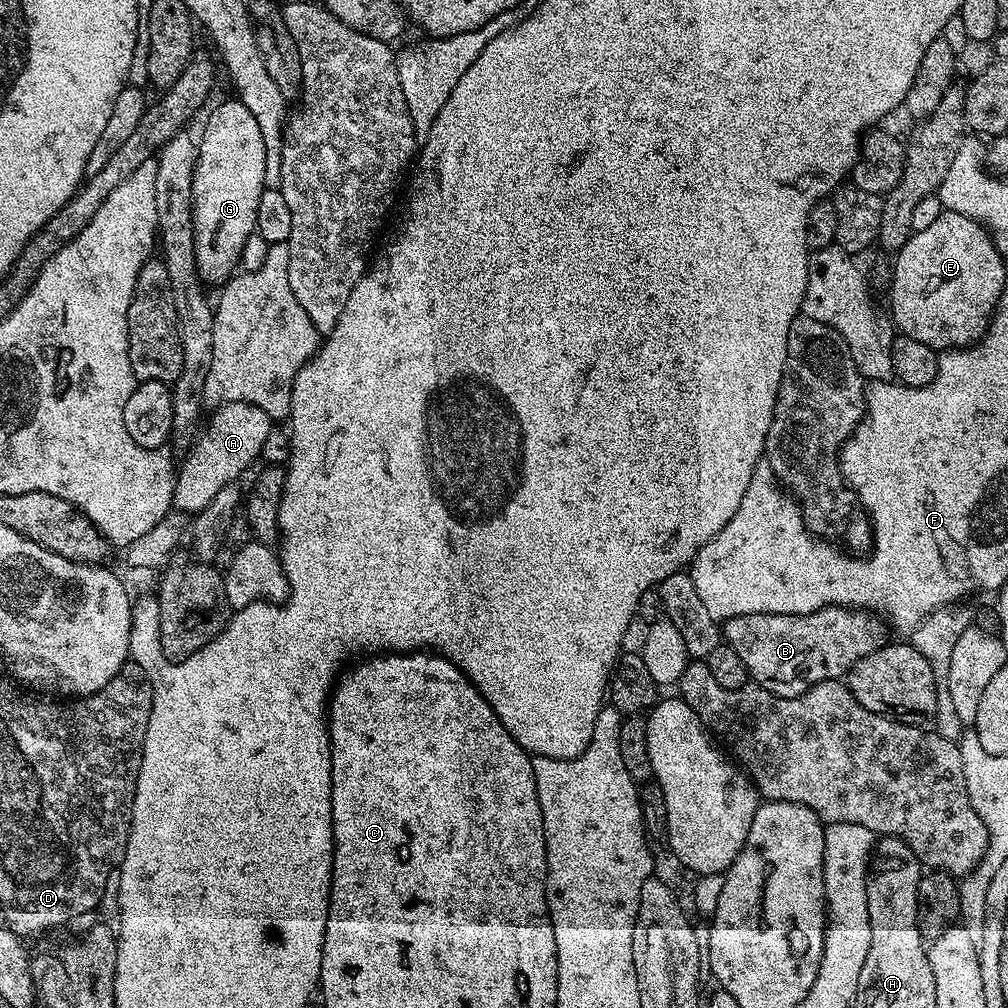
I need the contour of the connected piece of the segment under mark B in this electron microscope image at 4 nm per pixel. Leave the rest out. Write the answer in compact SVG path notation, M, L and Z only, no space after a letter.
M833 606L801 616L737 612L725 620L728 621L722 624L723 639L742 658L749 681L782 698L801 696L822 682L847 677L859 660L883 648L890 640L885 621L858 608Z

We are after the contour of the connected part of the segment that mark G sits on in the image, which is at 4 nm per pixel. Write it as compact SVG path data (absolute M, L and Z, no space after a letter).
M238 98L220 104L208 116L204 133L198 136L194 190L192 191L192 213L194 214L194 250L198 274L205 285L220 286L237 271L236 263L256 231L258 200L266 188L266 142L262 142L262 130L258 130L258 118L246 110Z

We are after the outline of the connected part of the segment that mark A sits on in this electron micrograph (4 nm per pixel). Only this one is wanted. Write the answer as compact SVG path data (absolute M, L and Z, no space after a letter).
M230 402L211 413L204 433L196 440L196 445L188 452L184 461L179 461L175 473L176 485L172 495L175 511L195 514L202 511L222 490L222 486L237 483L240 475L257 459L261 459L263 444L274 429L274 421L258 406L250 402Z

